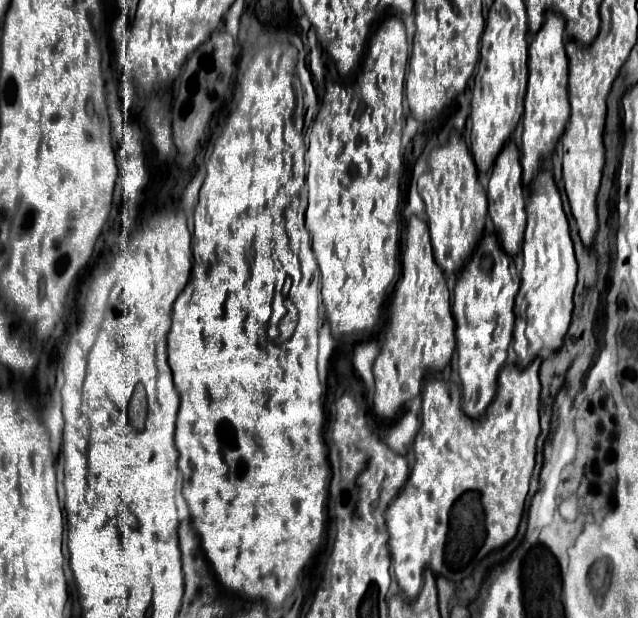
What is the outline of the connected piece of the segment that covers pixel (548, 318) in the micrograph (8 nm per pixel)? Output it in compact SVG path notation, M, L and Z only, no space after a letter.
M541 170L533 182L527 202L527 230L523 240L523 272L521 290L515 300L515 334L513 348L517 354L517 368L529 366L537 356L559 352L571 324L573 292L577 284L577 262L573 242L569 236L567 216L561 206L559 190L553 176Z

